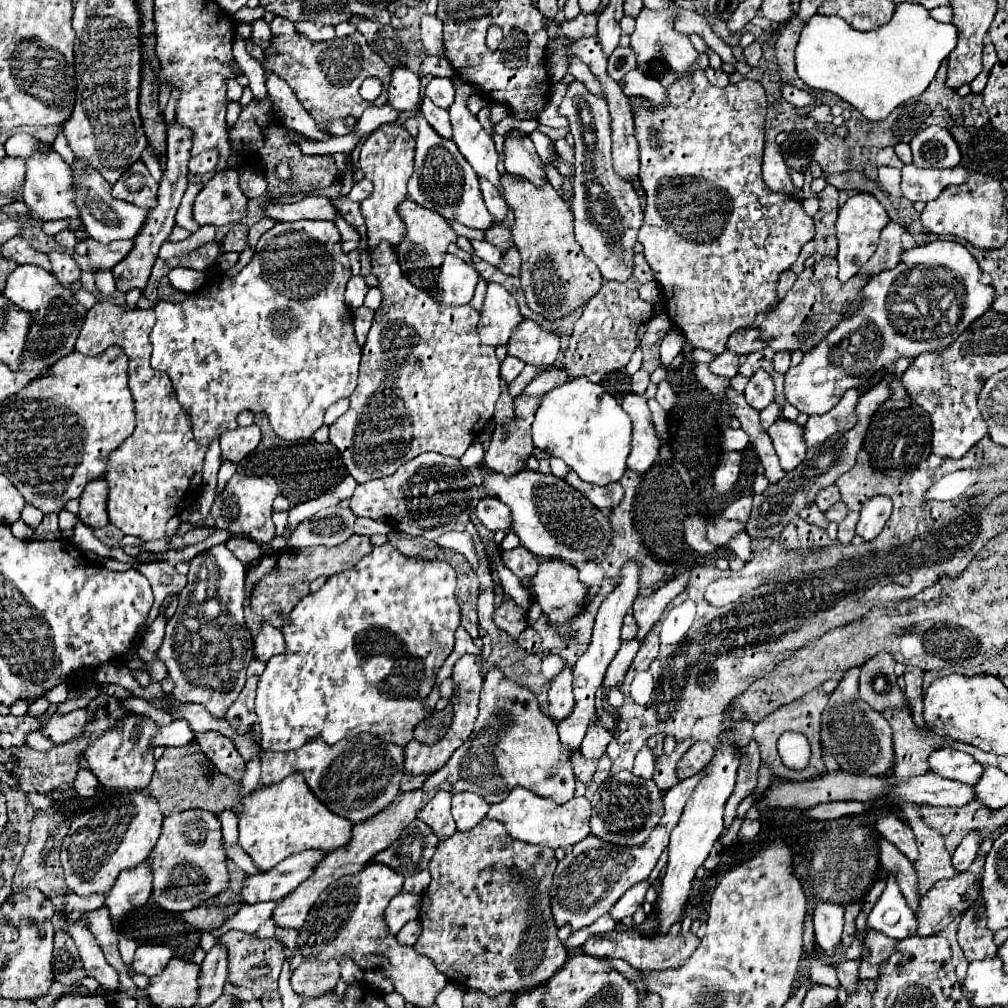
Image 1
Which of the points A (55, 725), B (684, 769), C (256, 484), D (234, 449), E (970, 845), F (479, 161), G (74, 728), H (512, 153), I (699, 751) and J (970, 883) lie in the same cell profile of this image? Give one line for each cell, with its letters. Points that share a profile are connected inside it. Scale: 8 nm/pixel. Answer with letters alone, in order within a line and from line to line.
A G
B I
C
D
E
F
H
J

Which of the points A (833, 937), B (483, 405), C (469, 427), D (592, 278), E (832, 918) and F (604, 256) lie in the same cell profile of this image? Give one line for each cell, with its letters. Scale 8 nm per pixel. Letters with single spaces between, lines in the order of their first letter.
A E
B C
D
F

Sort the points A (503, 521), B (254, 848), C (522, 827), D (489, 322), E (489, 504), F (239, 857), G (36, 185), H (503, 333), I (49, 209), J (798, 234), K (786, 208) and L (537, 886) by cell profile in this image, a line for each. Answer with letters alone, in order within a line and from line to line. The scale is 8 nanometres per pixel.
A E
B
C
D H
F
G I
J K
L

